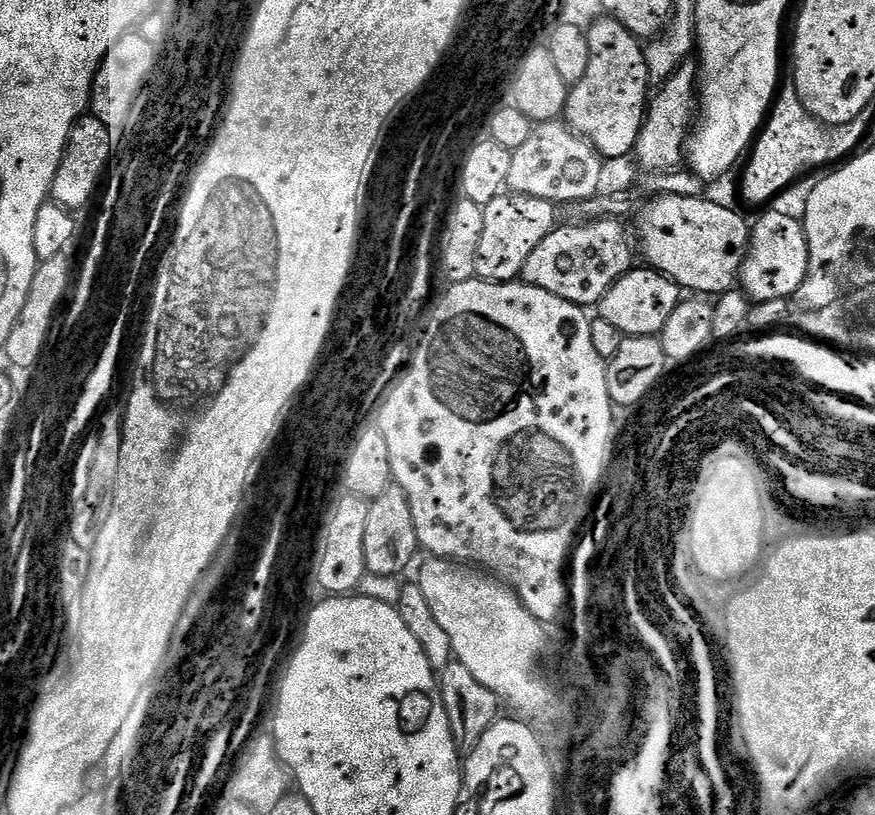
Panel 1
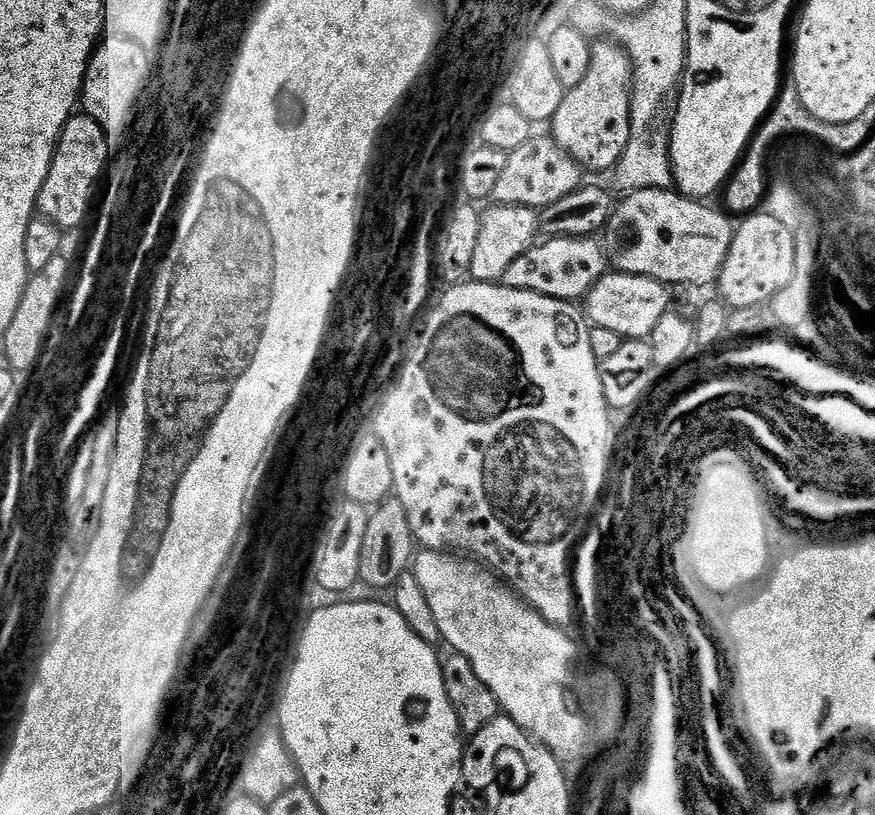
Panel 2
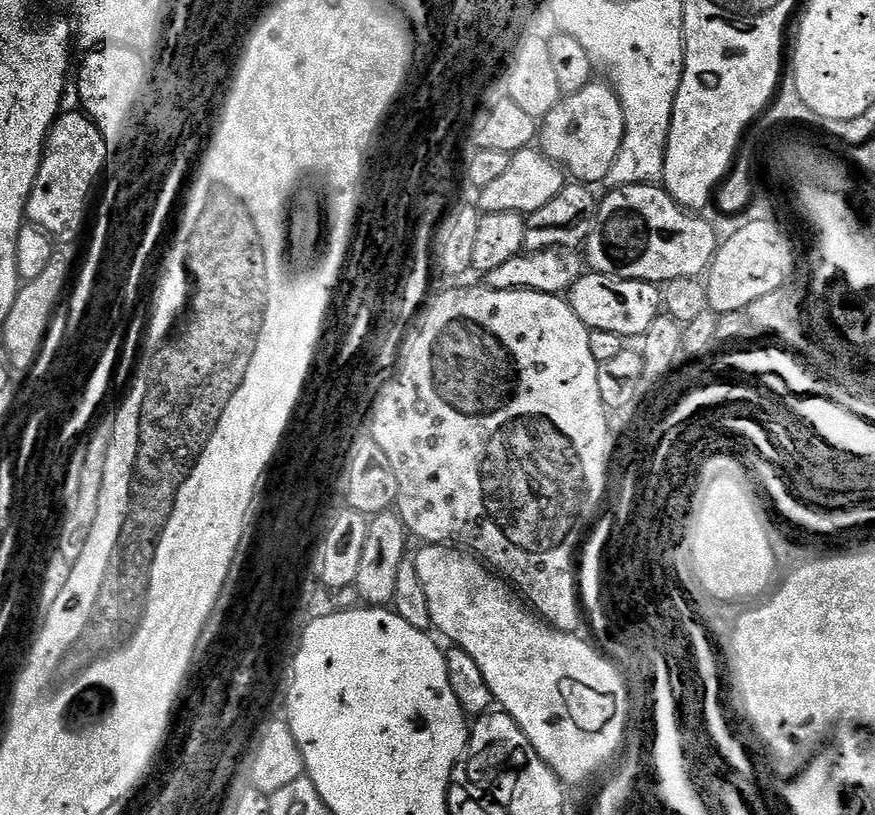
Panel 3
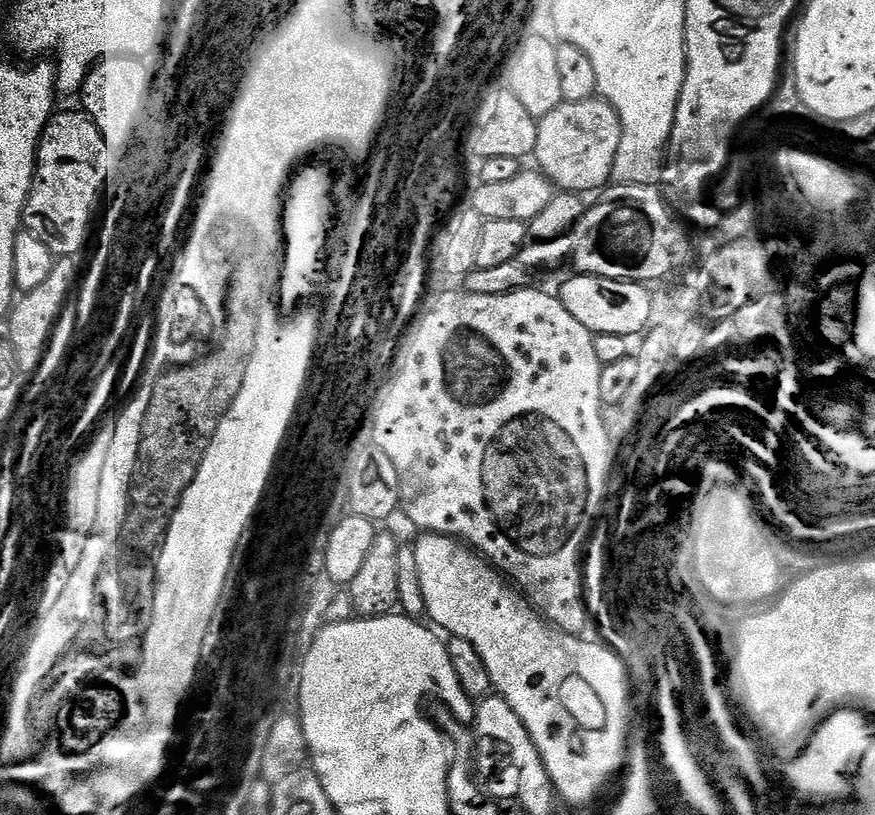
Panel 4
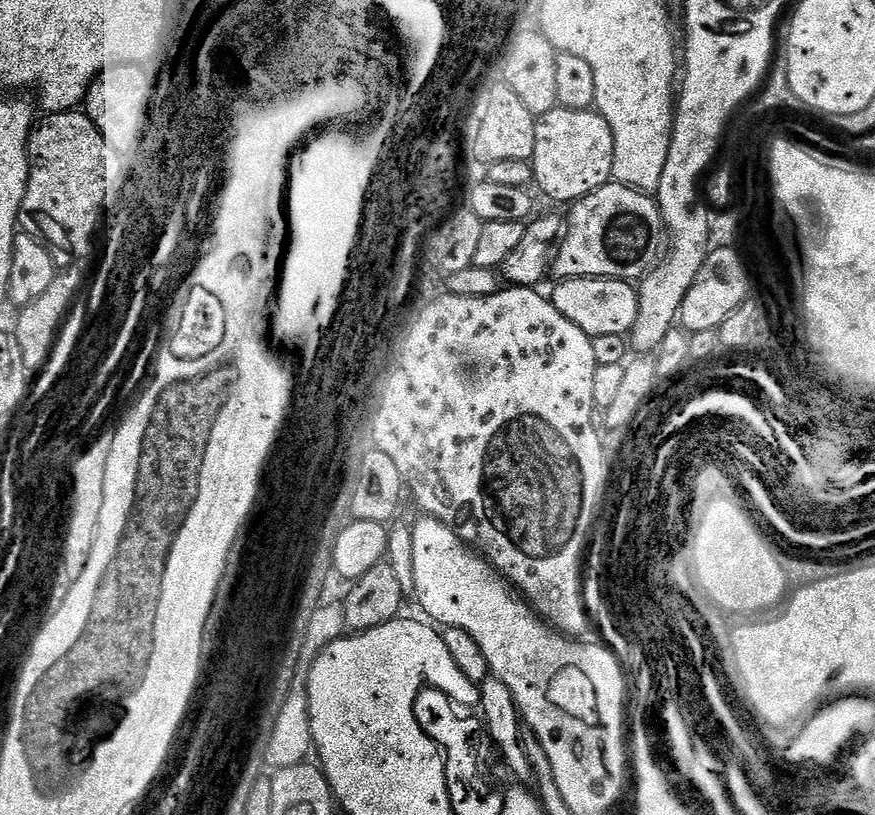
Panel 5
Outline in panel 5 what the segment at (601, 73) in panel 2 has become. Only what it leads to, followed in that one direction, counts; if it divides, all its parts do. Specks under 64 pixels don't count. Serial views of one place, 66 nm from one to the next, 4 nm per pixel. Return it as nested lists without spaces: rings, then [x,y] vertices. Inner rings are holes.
[[[555,107],[538,117],[534,134],[534,154],[530,161],[535,187],[540,187],[552,200],[565,206],[594,194],[614,176],[614,134],[610,122],[595,110],[570,110]]]

